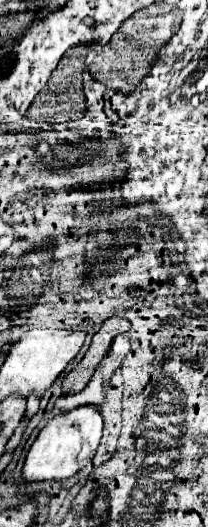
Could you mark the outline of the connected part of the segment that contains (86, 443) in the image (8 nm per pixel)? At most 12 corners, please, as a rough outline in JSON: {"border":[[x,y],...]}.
{"border":[[82,405],[52,417],[24,463],[28,481],[62,481],[86,467],[102,415]]}

